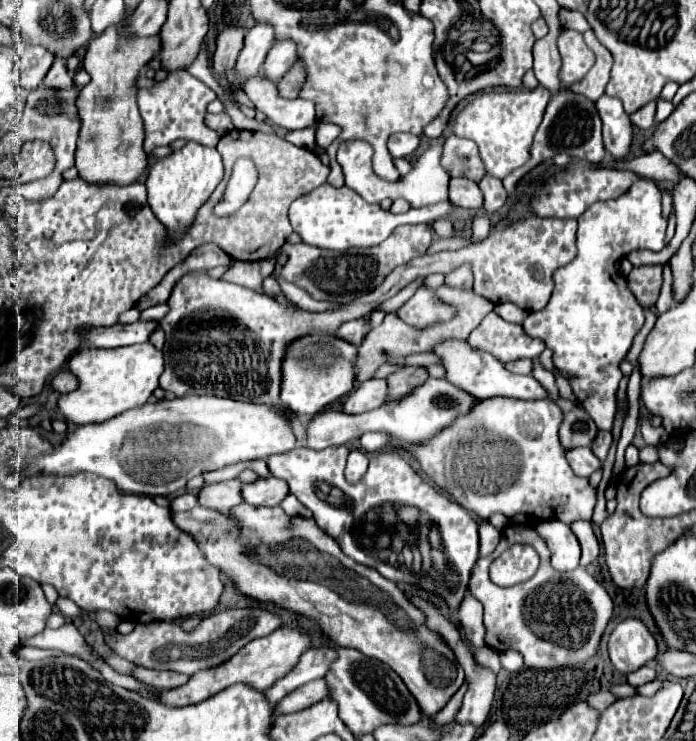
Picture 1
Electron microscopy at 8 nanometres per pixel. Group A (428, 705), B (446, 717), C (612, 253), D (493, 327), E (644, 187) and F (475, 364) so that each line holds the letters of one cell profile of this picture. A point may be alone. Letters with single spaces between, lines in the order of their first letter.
A
B
C E
D
F

